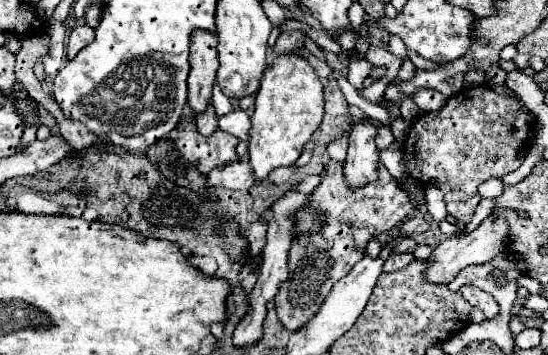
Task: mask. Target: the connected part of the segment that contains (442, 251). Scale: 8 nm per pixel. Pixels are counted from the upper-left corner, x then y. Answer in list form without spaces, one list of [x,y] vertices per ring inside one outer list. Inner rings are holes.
[[[492,211],[490,217],[486,217],[478,229],[474,229],[472,233],[464,233],[462,237],[450,237],[446,241],[442,241],[432,255],[428,257],[428,269],[424,271],[426,281],[430,283],[438,283],[438,285],[448,285],[456,279],[458,271],[462,271],[464,267],[470,265],[482,265],[492,261],[498,253],[502,253],[506,249],[506,221],[502,221],[502,213]]]

